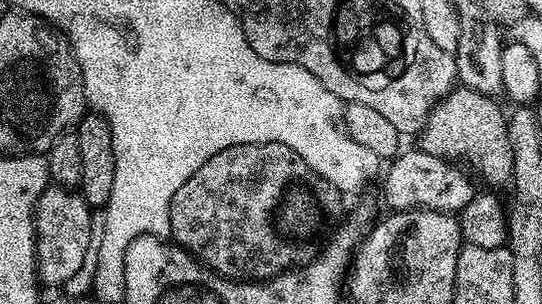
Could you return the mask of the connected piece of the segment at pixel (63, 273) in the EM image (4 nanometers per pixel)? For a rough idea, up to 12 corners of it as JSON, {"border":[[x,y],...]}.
{"border":[[45,187],[36,203],[36,275],[63,286],[90,246],[79,191]]}

